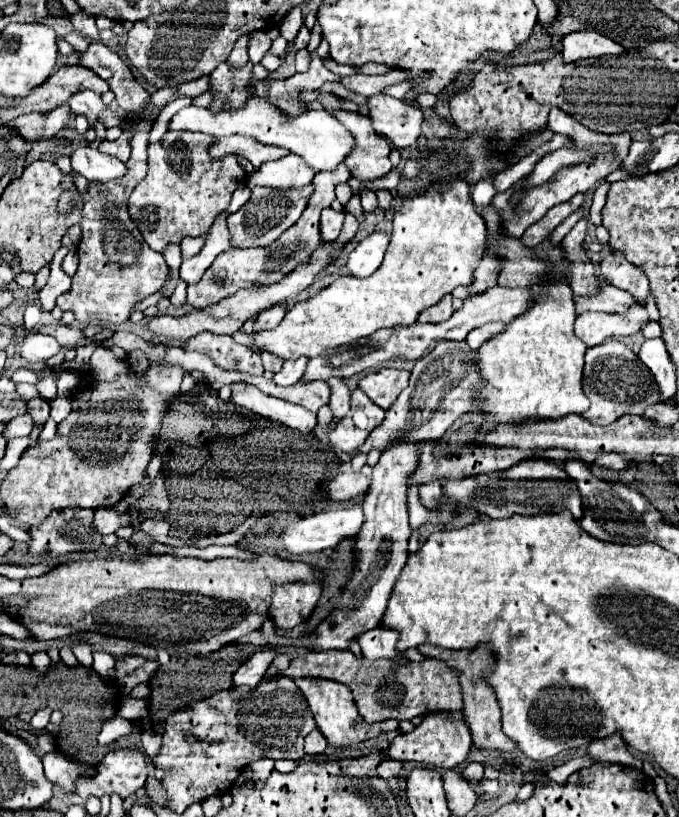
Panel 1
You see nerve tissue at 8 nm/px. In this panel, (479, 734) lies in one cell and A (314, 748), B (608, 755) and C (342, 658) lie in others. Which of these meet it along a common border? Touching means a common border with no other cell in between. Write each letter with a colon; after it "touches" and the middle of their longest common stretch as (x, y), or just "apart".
A: apart
B: apart
C: touches (457, 677)

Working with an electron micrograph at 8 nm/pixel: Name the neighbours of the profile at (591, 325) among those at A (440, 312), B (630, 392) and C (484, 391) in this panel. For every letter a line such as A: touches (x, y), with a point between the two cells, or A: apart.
A: apart
B: touches (604, 341)
C: touches (576, 335)

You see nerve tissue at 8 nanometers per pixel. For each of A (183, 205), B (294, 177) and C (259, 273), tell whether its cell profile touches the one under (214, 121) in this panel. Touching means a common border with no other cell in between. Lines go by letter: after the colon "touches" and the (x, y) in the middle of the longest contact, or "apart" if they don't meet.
A: touches (192, 132)
B: touches (304, 160)
C: touches (331, 170)

